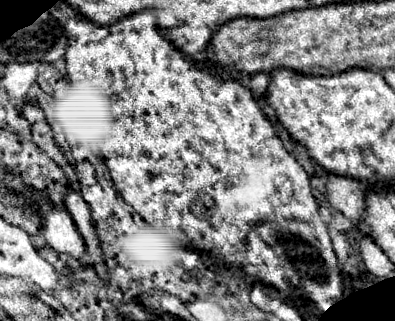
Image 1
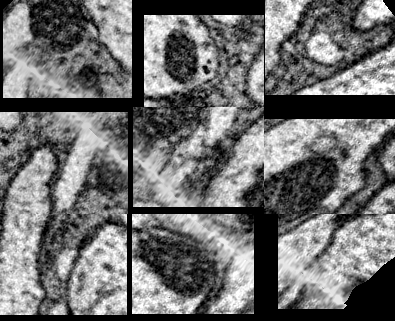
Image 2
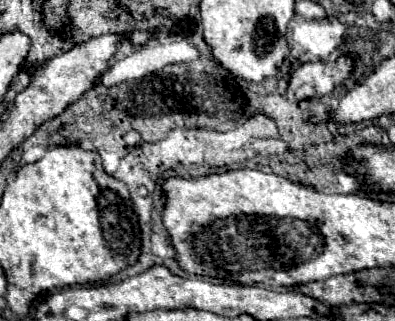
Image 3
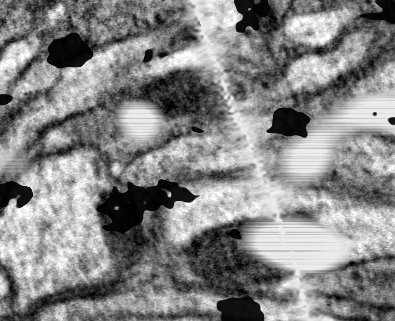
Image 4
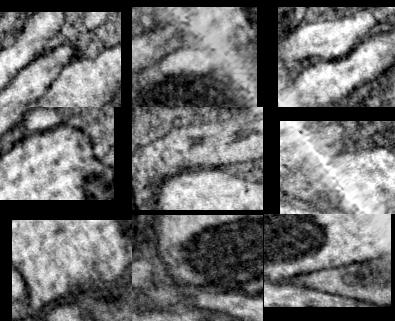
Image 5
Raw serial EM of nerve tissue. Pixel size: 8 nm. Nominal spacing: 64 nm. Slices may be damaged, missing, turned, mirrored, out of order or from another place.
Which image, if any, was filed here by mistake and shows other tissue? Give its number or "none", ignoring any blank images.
1

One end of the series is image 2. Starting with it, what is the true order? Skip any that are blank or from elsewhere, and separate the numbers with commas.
2, 3, 4, 5

